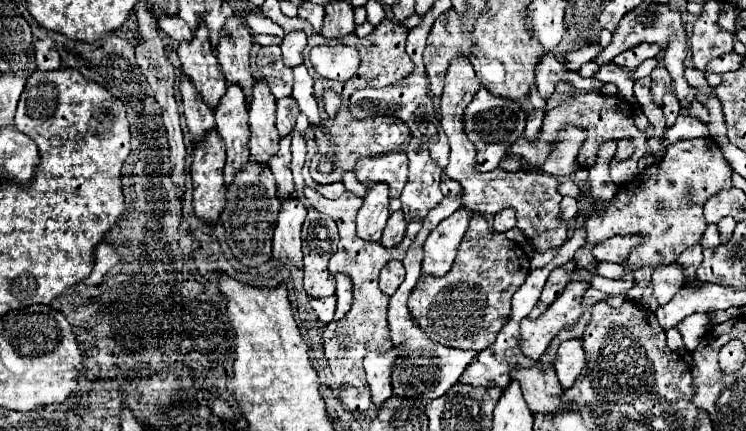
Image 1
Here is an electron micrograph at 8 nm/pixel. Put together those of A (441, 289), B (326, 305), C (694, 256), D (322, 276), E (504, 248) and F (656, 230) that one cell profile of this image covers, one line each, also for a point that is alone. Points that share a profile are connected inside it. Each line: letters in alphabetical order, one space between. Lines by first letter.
A E
B
C
D
F

